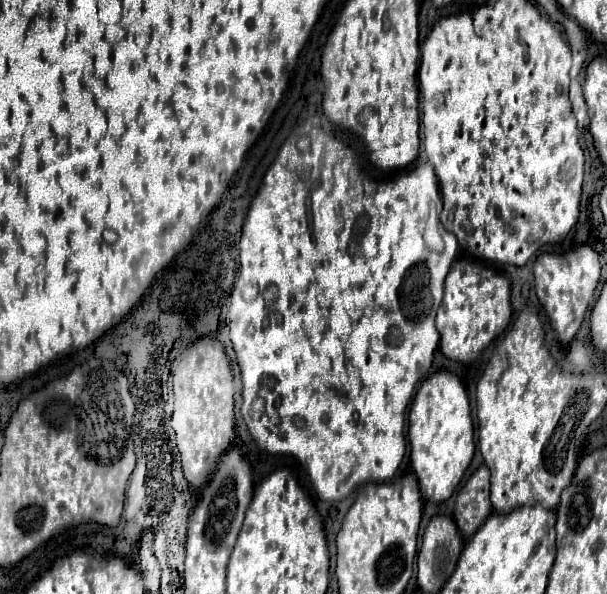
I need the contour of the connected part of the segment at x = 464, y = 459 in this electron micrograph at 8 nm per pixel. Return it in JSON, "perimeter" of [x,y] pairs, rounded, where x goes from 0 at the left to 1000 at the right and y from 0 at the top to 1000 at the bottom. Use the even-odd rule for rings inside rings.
{"perimeter":[[[725,621],[689,652],[672,699],[675,779],[689,803],[692,827],[708,843],[735,843],[758,813],[781,766],[781,715],[774,678],[758,638]]]}

